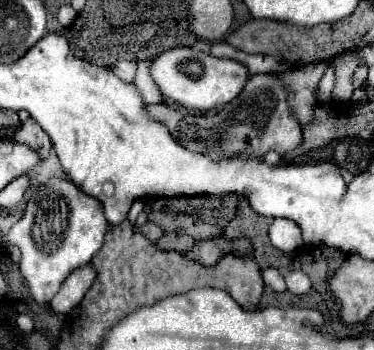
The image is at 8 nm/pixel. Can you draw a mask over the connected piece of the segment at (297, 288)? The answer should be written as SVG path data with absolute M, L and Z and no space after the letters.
M291 271L285 275L287 291L293 295L305 295L311 289L311 281L303 271Z

